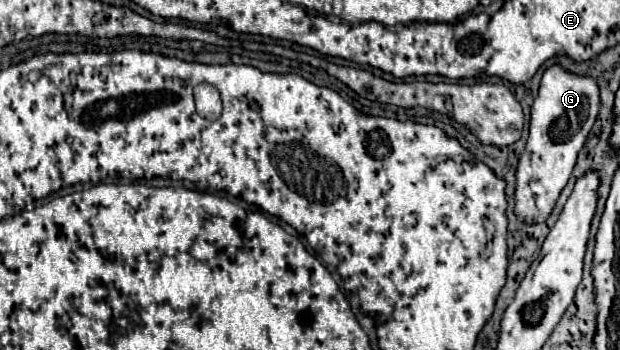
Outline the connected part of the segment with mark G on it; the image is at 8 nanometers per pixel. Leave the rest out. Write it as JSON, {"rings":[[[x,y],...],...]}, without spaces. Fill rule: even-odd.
{"rings":[[[553,64],[543,72],[539,96],[531,106],[529,140],[517,166],[515,212],[525,222],[543,222],[553,212],[553,206],[571,176],[577,154],[593,128],[599,104],[599,86],[591,76],[567,72],[559,64]]]}

